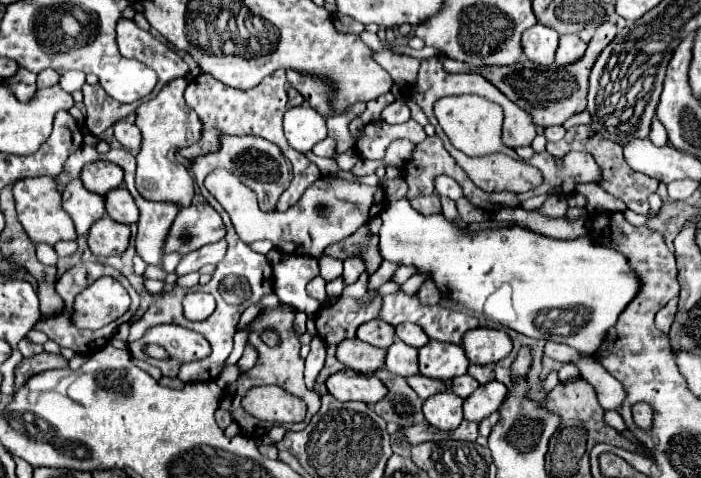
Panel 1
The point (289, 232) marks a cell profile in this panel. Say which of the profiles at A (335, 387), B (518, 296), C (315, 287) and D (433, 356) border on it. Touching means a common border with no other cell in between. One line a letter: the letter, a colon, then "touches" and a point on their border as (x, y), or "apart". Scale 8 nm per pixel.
A: apart
B: touches (383, 208)
C: apart
D: apart

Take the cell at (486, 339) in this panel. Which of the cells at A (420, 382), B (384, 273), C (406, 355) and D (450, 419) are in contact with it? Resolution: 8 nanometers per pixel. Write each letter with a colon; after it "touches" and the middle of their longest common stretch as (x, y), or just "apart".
A: apart
B: apart
C: apart
D: apart

